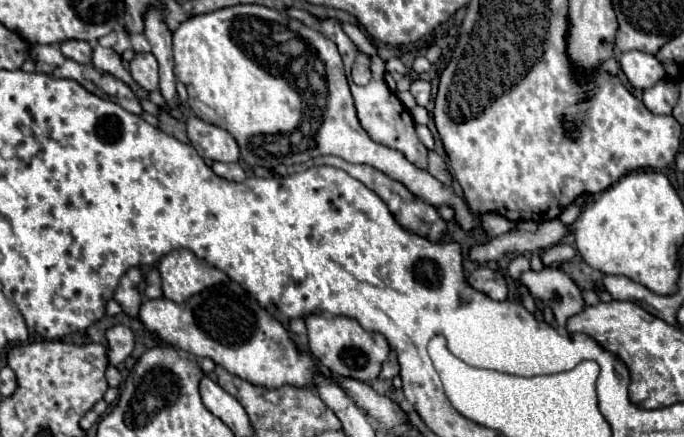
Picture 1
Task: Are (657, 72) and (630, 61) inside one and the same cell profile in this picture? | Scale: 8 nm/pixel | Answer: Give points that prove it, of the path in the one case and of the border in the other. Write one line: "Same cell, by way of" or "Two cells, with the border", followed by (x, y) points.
Same cell, by way of (647, 69), (633, 54), (629, 60)

